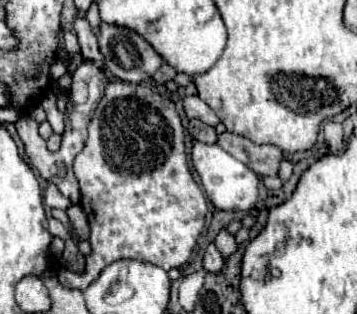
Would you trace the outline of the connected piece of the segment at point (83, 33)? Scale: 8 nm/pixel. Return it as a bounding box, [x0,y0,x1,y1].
[74,19,102,65]

